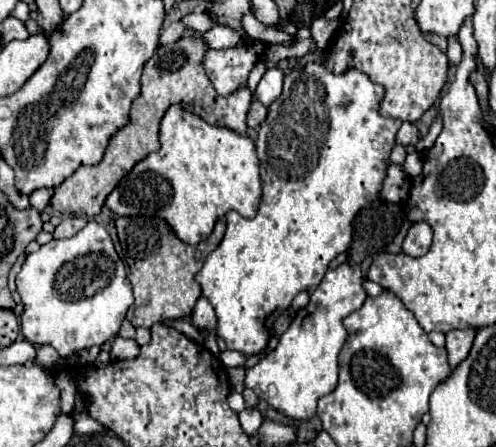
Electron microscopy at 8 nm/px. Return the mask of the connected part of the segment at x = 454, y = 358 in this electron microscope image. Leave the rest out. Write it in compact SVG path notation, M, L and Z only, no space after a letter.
M474 328L446 332L446 352L448 352L448 362L452 368L456 368L468 356L468 352L472 348L474 334L476 334Z

